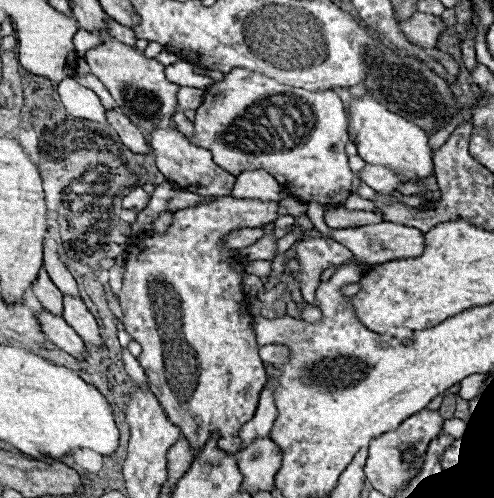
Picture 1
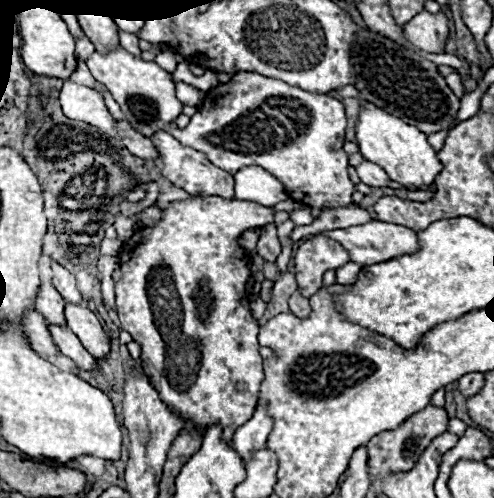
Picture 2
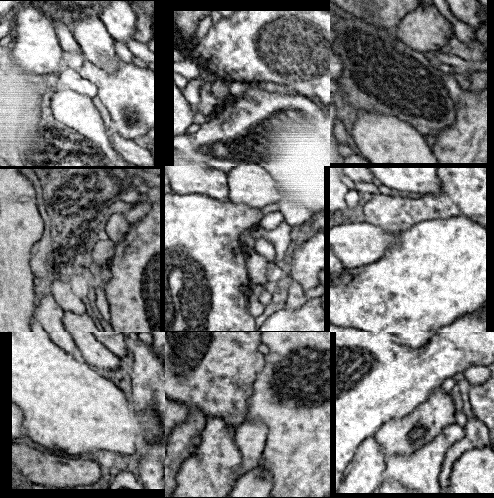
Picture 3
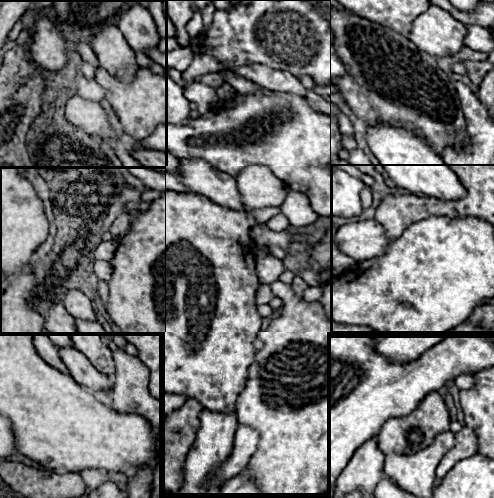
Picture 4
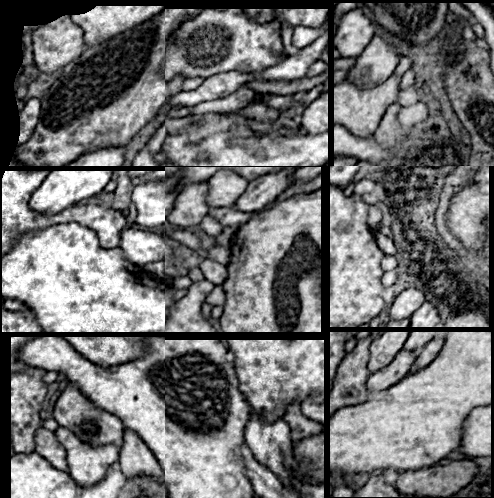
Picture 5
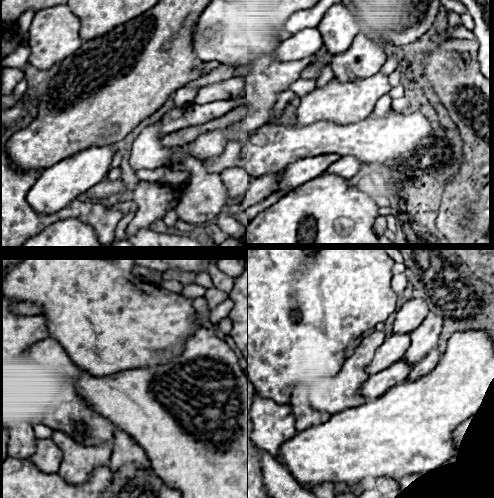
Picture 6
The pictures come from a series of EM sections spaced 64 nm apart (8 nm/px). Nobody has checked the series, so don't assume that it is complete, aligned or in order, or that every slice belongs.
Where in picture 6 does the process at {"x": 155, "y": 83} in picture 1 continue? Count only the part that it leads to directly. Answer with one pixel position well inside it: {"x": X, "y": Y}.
{"x": 344, "y": 103}

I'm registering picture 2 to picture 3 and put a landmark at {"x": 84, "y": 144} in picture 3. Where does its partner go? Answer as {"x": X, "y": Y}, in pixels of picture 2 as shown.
{"x": 95, "y": 143}

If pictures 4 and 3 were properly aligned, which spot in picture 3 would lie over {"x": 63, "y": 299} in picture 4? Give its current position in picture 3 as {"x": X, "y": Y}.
{"x": 56, "y": 299}

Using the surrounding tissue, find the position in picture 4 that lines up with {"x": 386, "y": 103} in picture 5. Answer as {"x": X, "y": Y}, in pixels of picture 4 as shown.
{"x": 110, "y": 103}

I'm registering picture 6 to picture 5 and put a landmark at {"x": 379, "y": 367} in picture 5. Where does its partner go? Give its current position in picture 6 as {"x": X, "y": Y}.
{"x": 383, "y": 370}

